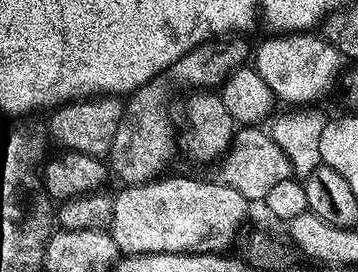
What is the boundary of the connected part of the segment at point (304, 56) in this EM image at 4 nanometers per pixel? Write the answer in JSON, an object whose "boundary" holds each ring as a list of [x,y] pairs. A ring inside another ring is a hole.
{"boundary":[[[312,32],[274,34],[255,47],[252,66],[272,86],[275,95],[292,106],[308,106],[330,93],[338,78],[340,51],[325,37]]]}

